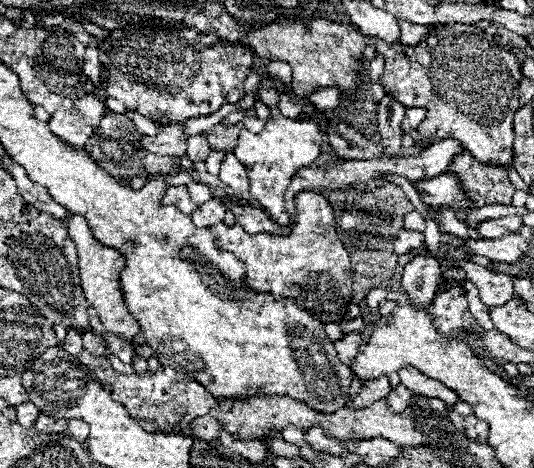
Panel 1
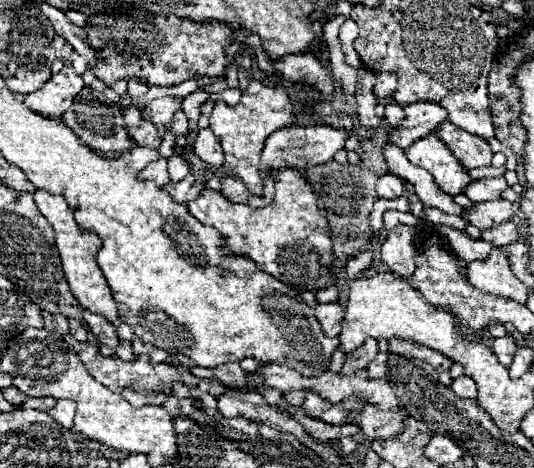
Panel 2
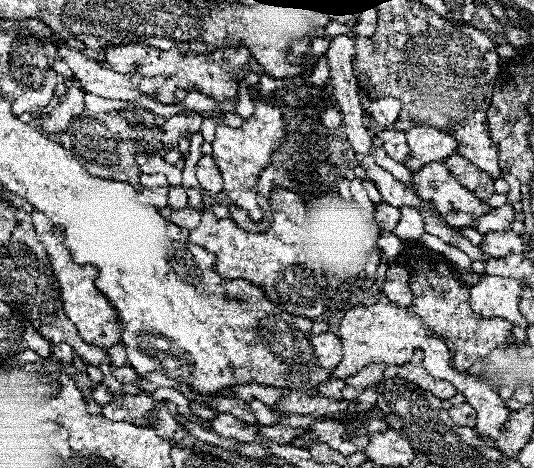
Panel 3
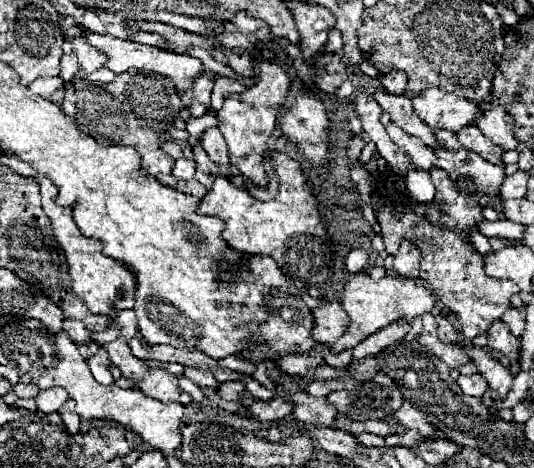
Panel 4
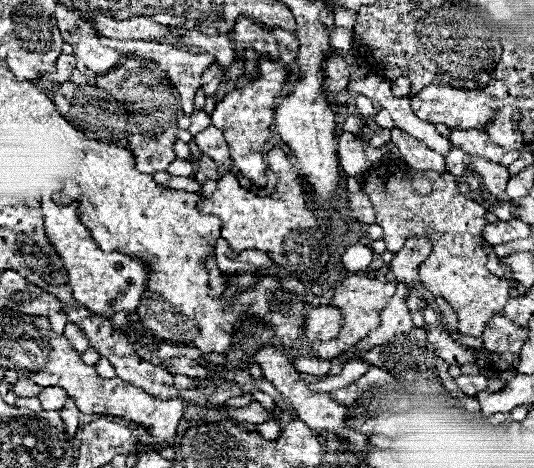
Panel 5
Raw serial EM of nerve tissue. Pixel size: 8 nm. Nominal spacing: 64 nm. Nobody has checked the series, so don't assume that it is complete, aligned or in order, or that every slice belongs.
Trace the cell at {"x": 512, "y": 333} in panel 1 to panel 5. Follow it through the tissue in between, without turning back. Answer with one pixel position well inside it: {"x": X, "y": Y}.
{"x": 527, "y": 268}

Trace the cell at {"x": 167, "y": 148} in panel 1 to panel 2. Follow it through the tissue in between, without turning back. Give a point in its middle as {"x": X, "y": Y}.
{"x": 160, "y": 112}

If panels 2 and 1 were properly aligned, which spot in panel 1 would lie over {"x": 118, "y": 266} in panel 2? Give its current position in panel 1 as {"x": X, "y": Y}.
{"x": 137, "y": 287}

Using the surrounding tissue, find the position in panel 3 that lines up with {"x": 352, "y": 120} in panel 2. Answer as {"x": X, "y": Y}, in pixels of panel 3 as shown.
{"x": 353, "y": 149}

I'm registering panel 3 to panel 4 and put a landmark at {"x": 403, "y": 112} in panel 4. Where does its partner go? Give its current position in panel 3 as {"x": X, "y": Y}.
{"x": 395, "y": 142}

